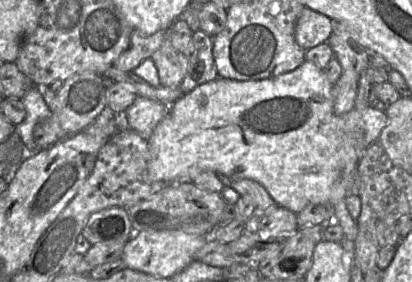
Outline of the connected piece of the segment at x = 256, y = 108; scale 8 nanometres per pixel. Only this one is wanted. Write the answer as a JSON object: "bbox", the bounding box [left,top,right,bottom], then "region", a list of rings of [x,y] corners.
{"bbox":[147,60,387,241],"region":[[[305,60],[296,69],[280,74],[272,78],[260,80],[239,81],[228,78],[217,77],[216,79],[203,83],[189,92],[183,94],[178,100],[169,106],[167,114],[157,123],[152,135],[147,139],[150,152],[148,162],[148,175],[156,182],[192,182],[193,178],[201,171],[213,171],[222,173],[231,180],[247,178],[260,183],[273,198],[276,204],[283,206],[293,213],[300,213],[307,205],[320,202],[329,202],[335,209],[335,221],[343,228],[344,237],[355,241],[358,233],[356,221],[351,217],[346,206],[346,190],[349,180],[352,178],[355,184],[355,170],[365,149],[373,142],[379,141],[380,134],[387,124],[386,112],[374,109],[369,105],[363,110],[356,107],[351,111],[337,115],[333,110],[333,85],[329,82],[326,72],[319,69],[312,62]]]}

